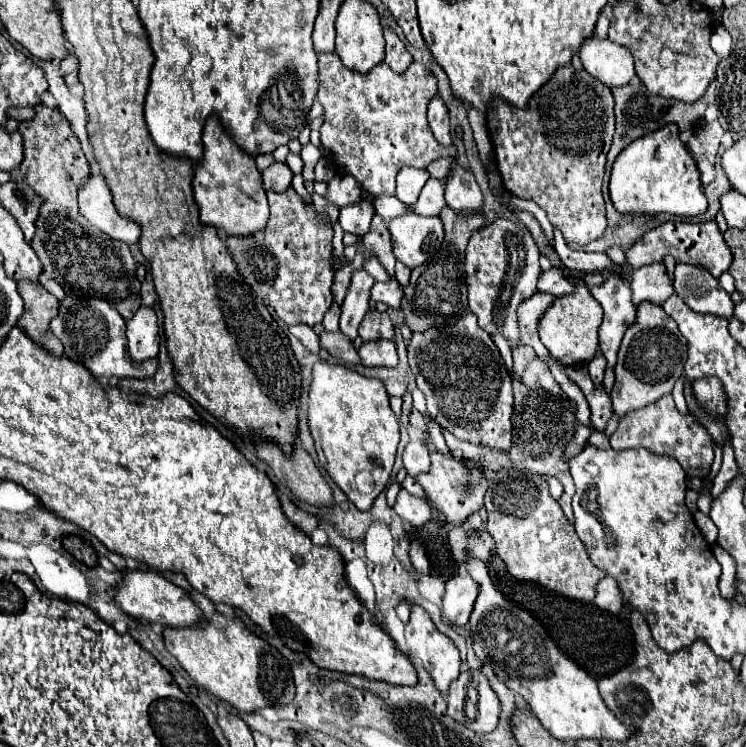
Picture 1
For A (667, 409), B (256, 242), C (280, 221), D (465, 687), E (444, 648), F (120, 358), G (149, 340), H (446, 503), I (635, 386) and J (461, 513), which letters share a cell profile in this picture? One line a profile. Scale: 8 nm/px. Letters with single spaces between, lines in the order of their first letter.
A
B C
D
E
F
G
H J
I

